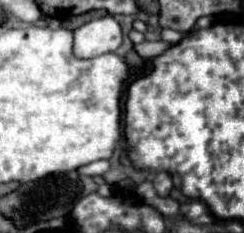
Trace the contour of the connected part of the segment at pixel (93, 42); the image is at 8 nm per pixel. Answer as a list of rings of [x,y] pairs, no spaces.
[[[113,16],[95,18],[73,32],[73,52],[77,58],[95,58],[107,52],[115,52],[123,44],[121,24]]]

